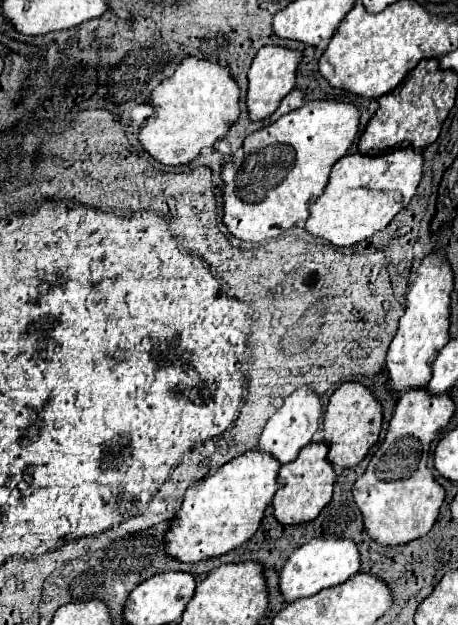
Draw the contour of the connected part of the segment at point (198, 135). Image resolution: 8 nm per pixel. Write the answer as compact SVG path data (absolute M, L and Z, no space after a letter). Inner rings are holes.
M186 58L172 78L160 82L152 92L156 112L146 118L138 138L144 150L160 164L182 166L190 164L202 150L212 148L216 140L224 138L234 122L240 118L240 86L230 70L212 60Z

